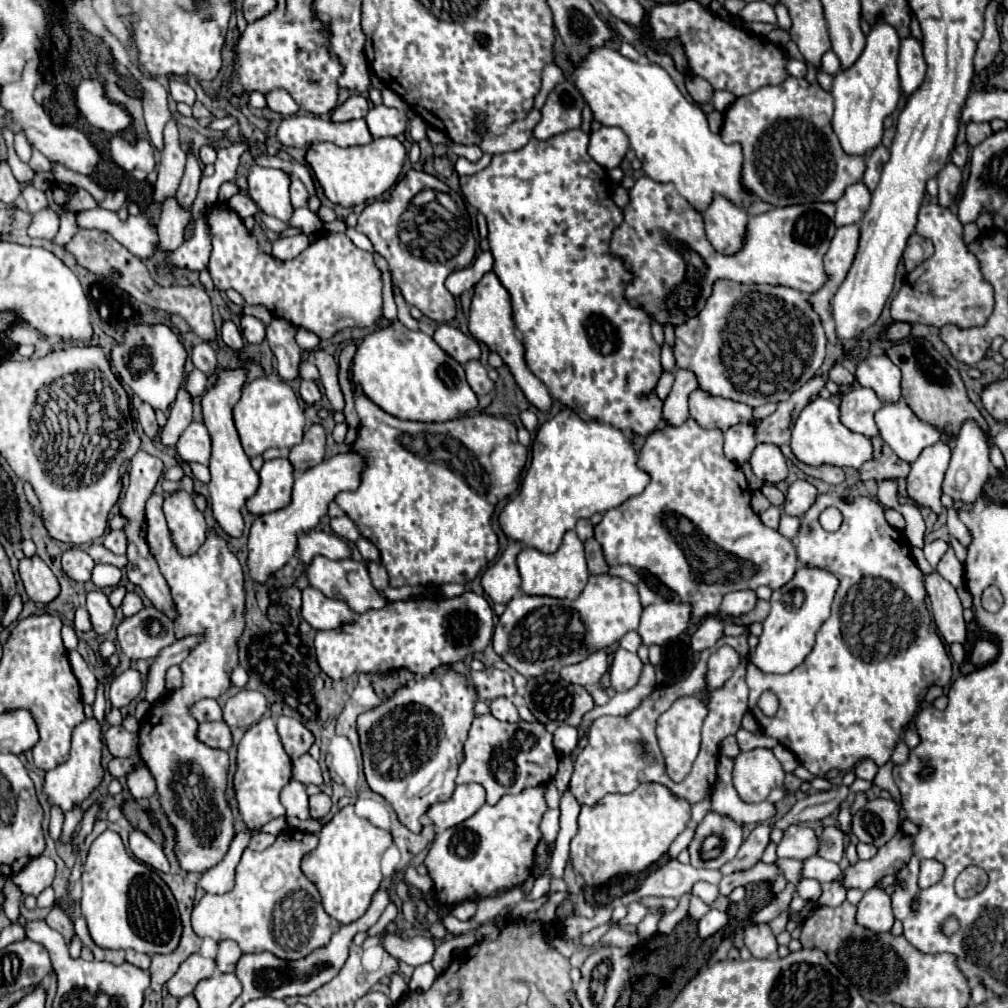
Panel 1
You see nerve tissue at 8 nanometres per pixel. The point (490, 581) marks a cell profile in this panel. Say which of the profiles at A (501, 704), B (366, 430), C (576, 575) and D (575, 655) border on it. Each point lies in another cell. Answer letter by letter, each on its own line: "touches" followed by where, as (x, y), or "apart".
A: apart
B: touches (490, 563)
C: touches (518, 569)
D: touches (513, 597)

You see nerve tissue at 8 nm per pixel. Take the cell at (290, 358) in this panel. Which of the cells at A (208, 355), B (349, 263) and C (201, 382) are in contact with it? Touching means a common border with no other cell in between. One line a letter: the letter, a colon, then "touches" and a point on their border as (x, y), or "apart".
A: apart
B: touches (286, 321)
C: apart

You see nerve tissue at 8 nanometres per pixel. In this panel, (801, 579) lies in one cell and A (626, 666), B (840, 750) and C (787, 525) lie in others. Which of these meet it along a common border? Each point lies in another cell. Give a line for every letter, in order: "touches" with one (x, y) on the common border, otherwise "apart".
A: apart
B: touches (817, 630)
C: apart

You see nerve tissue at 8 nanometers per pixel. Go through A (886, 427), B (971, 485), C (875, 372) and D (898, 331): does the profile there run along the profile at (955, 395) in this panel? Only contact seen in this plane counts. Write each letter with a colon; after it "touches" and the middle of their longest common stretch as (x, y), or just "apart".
A: touches (919, 417)
B: touches (972, 420)
C: touches (899, 371)
D: touches (902, 339)

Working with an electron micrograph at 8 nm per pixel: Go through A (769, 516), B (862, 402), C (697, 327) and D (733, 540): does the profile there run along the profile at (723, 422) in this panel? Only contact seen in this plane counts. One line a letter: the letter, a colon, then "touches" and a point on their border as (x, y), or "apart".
A: apart
B: apart
C: touches (725, 397)
D: touches (703, 426)

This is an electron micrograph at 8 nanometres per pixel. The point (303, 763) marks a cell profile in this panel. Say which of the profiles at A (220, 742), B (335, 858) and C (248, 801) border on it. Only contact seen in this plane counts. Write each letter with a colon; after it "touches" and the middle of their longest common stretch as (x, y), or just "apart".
A: apart
B: apart
C: touches (292, 769)

